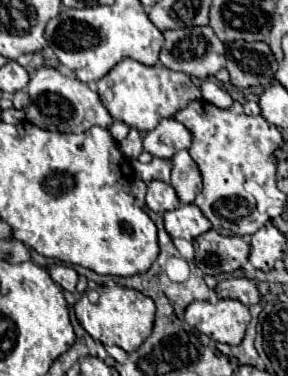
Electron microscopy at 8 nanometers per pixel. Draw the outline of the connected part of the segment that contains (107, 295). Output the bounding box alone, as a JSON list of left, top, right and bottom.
[75,287,155,353]

